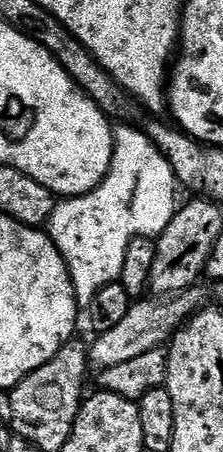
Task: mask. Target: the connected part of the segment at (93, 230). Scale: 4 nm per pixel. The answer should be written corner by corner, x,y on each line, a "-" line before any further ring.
141,127
139,128
118,128
113,129
114,134
114,153
112,154
112,162
110,163
110,169
108,174
102,180
102,183
98,187
93,188
88,194
83,196
75,196
73,198
62,198
55,203
52,214
48,221
48,235
52,238
52,242
60,250
60,254
64,258
64,262
68,266
70,271
70,277
72,278
72,286
74,291
72,295
78,300
79,309
86,310
92,301
96,298
96,294
104,286
109,284
117,284
122,279
122,271
124,270
124,254
128,254
128,246
138,236
148,236
151,238
157,238
164,229
168,226
168,222
172,222
176,211
176,203
174,204
174,188
176,189
176,181
174,178
174,171
172,166
168,166
168,162
164,158
162,151
157,148
151,141
149,136

